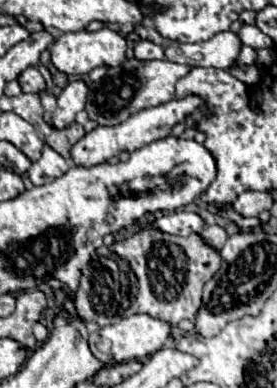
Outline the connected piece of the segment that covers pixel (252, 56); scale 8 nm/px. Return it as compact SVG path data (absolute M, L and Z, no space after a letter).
M243 45L243 47L241 47L241 53L239 53L237 61L235 61L235 65L237 65L237 67L243 67L243 65L255 65L255 61L257 61L257 51L255 51L253 47Z

